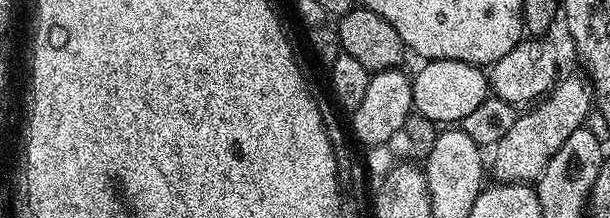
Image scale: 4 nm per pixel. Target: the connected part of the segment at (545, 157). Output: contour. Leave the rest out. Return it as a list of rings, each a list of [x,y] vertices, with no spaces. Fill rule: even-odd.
[[[577,74],[569,78],[561,77],[535,105],[524,110],[525,114],[521,113],[513,120],[510,130],[495,144],[496,155],[490,158],[490,174],[496,177],[493,179],[497,183],[535,183],[546,164],[550,164],[554,152],[558,152],[558,148],[570,140],[575,130],[587,123],[584,121],[588,113],[594,110],[594,95],[587,77]]]

